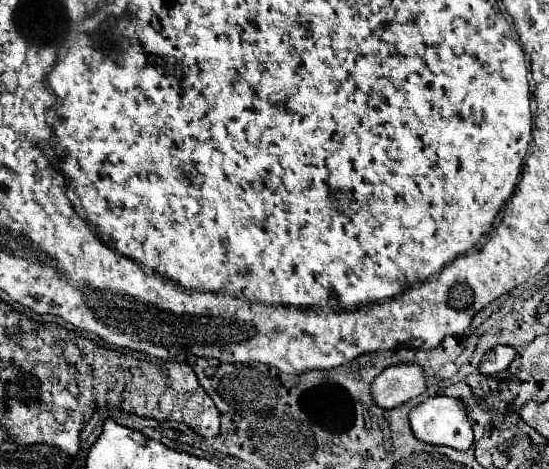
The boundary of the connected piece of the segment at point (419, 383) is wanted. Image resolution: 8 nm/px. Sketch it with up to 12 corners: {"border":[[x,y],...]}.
{"border":[[417,363],[387,367],[371,387],[375,403],[393,409],[427,389]]}

